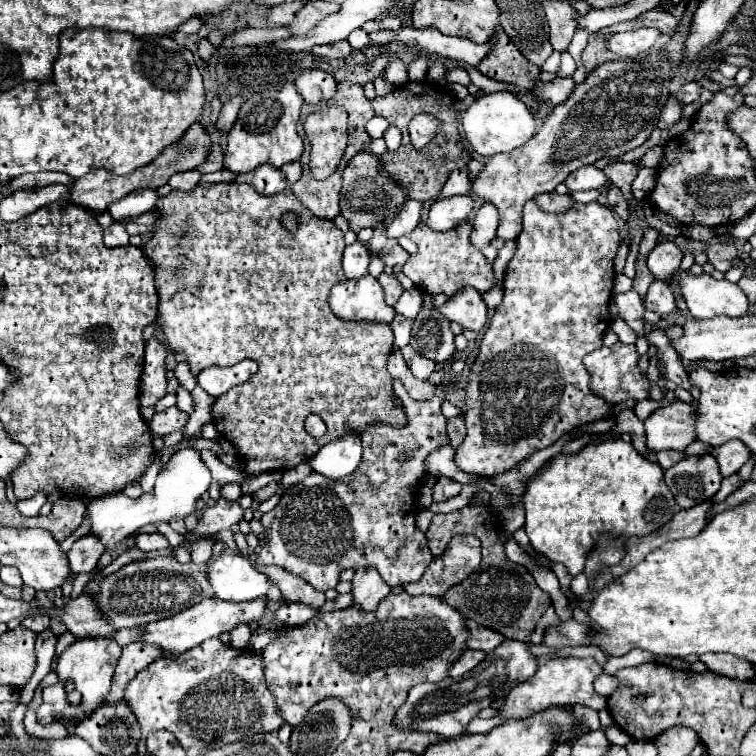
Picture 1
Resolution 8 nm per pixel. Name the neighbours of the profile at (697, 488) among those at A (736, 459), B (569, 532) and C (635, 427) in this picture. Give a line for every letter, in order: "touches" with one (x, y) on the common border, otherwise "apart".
A: touches (717, 465)
B: touches (669, 489)
C: apart

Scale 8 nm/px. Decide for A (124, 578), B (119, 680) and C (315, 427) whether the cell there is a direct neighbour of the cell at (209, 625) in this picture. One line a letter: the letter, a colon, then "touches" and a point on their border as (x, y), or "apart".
A: touches (181, 610)
B: touches (153, 644)
C: apart

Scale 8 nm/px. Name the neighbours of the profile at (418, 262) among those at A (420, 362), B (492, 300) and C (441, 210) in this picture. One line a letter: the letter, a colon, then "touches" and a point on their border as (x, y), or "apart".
A: apart
B: touches (489, 288)
C: touches (446, 230)

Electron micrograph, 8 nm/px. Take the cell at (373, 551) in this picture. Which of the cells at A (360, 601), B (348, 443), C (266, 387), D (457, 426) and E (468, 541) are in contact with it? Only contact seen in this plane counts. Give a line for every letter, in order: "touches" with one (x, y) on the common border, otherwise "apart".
A: touches (378, 574)
B: touches (355, 468)
C: touches (389, 424)
D: touches (446, 432)
E: touches (422, 575)

